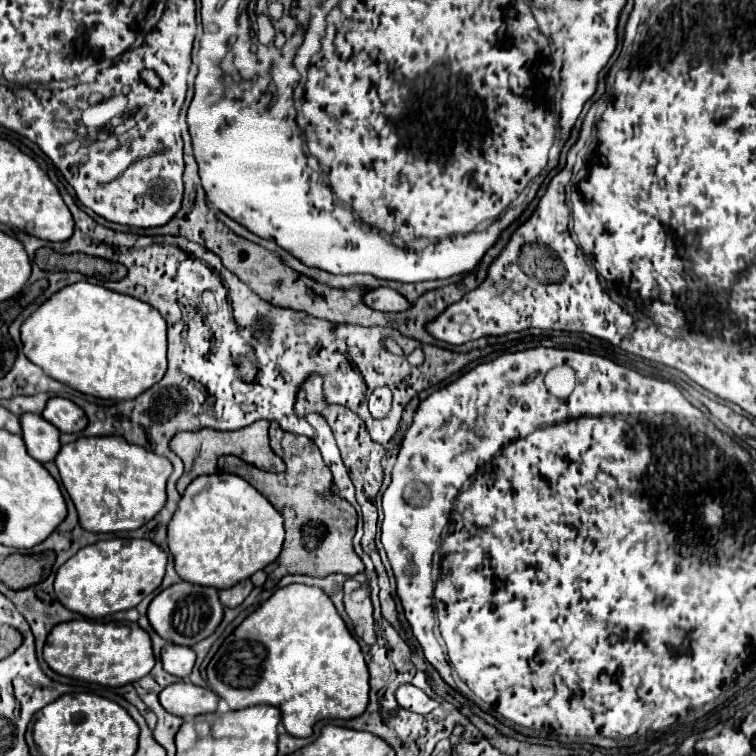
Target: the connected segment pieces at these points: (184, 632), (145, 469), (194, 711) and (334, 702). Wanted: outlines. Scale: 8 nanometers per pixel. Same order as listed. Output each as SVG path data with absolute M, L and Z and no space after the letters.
M179 582L159 592L147 610L147 618L153 630L171 644L193 646L215 632L223 620L223 606L219 602L219 590L211 586L199 586L191 582Z
M123 436L79 438L61 446L55 464L79 512L79 522L89 532L137 530L167 502L165 486L173 464L151 450L129 444Z
M175 682L159 694L161 706L181 718L209 714L217 710L219 696L211 688L201 688L191 682Z
M303 584L279 588L253 614L249 614L233 634L225 638L209 662L207 680L211 688L227 700L231 710L243 710L257 704L279 708L285 730L299 738L311 736L315 722L323 718L349 720L361 716L369 702L369 672L359 642L349 634L343 618L323 590Z

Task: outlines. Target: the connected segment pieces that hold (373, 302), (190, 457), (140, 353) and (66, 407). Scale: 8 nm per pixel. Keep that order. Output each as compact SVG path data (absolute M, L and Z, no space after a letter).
M393 288L369 290L365 296L365 302L367 302L367 306L381 310L381 312L405 312L407 308L411 308L407 298L401 296L399 292L395 292Z
M259 420L251 426L245 426L235 432L219 432L219 430L197 430L197 432L179 432L171 440L171 450L183 460L185 464L185 474L177 482L179 494L185 492L185 488L203 474L213 474L217 470L217 460L219 456L237 456L261 470L267 472L281 472L283 470L283 460L271 450L269 446L269 420Z
M89 282L69 284L57 294L53 294L45 304L41 304L23 322L21 340L27 358L39 368L43 368L47 376L71 386L73 390L97 398L137 398L141 392L157 384L167 370L167 322L157 312L157 308L127 294L119 294Z
M51 398L43 410L43 418L61 432L81 432L87 426L85 412L67 398Z

